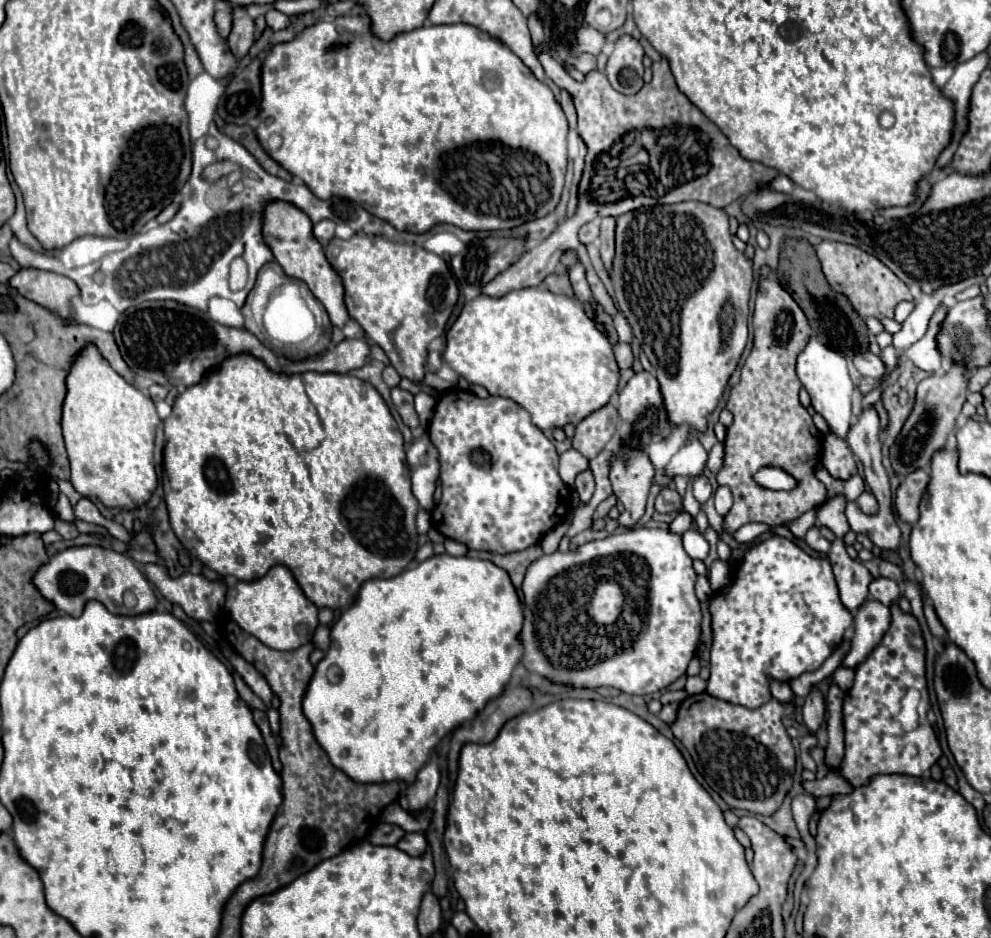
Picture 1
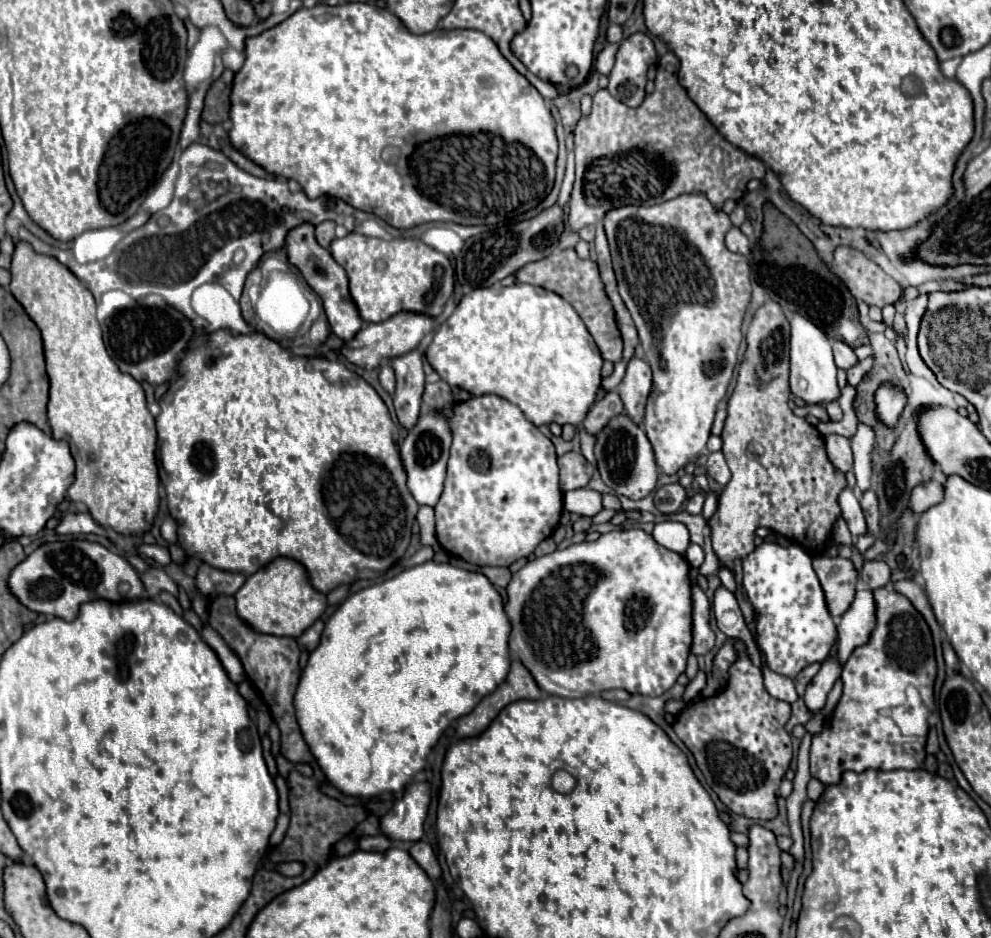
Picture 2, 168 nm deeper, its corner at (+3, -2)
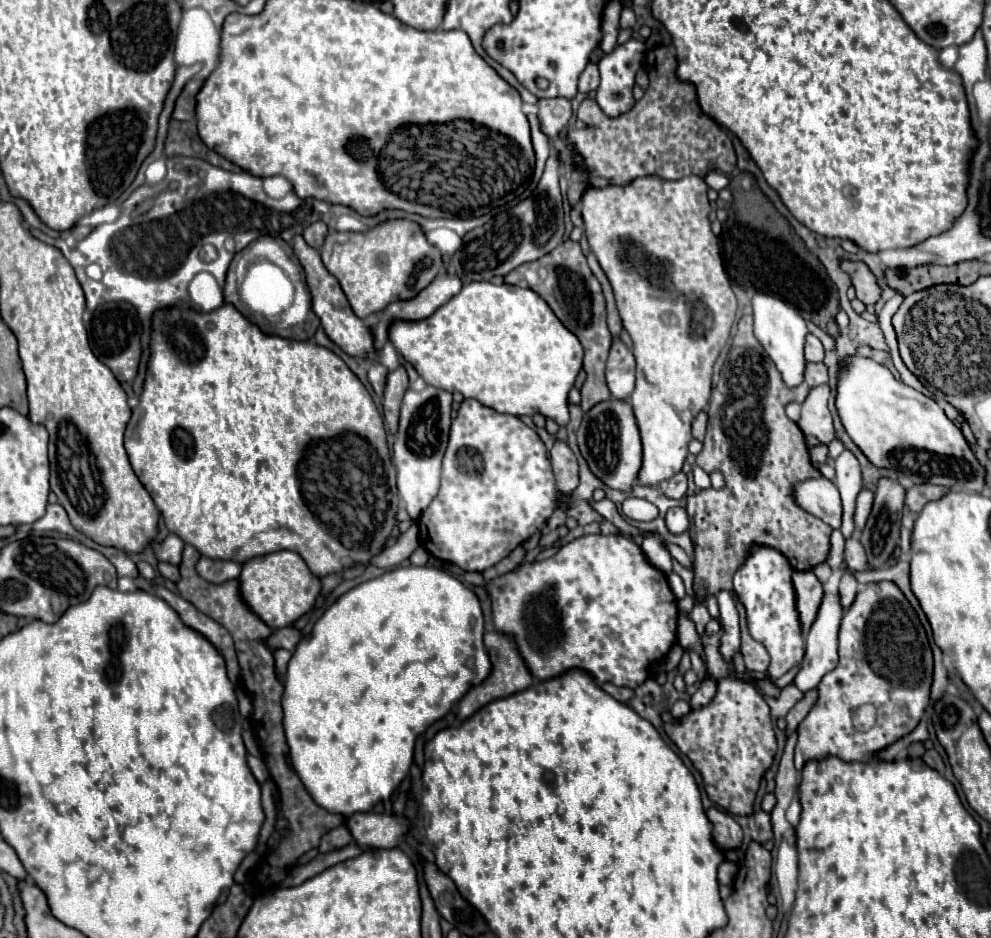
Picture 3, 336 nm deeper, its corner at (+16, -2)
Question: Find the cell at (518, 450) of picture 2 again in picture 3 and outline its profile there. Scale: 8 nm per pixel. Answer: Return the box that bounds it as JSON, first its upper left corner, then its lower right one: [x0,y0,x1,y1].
[418,399,558,573]

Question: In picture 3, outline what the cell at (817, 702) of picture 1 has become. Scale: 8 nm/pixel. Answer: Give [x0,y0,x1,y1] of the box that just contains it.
[794,593,842,693]

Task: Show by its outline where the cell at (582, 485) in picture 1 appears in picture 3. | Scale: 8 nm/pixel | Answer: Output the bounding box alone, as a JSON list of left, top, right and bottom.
[550,441,578,493]

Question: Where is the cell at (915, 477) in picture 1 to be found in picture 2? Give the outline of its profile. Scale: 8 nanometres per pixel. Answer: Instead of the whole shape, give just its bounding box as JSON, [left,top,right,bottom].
[911,481,943,515]

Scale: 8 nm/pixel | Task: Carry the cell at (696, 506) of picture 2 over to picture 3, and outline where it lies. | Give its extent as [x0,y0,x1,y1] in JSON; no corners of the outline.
[666,507,688,533]

